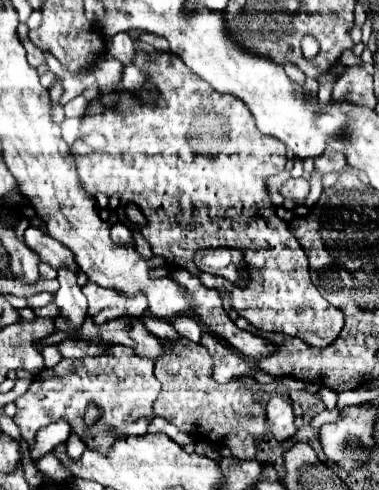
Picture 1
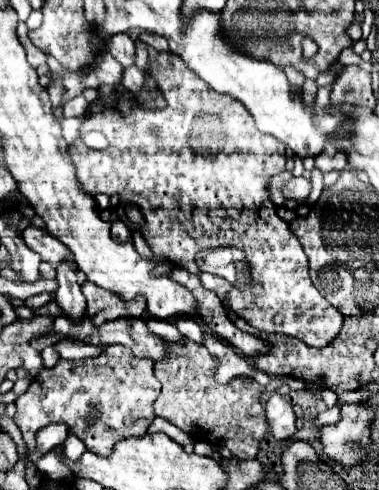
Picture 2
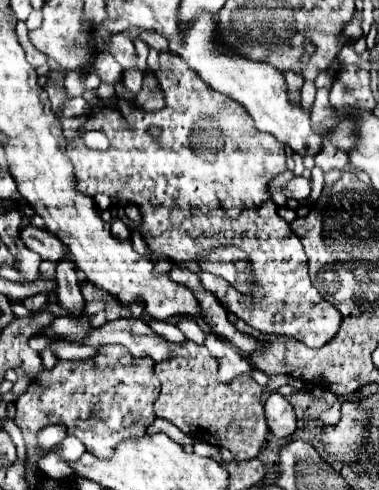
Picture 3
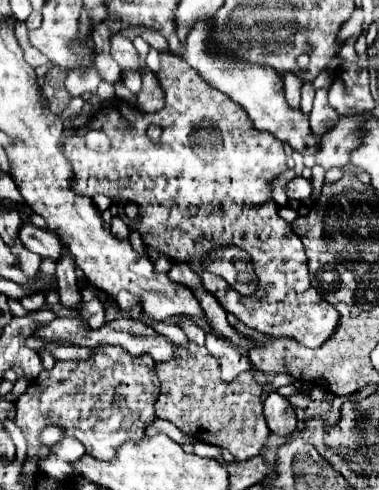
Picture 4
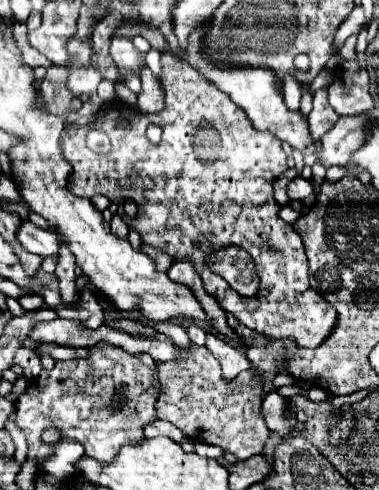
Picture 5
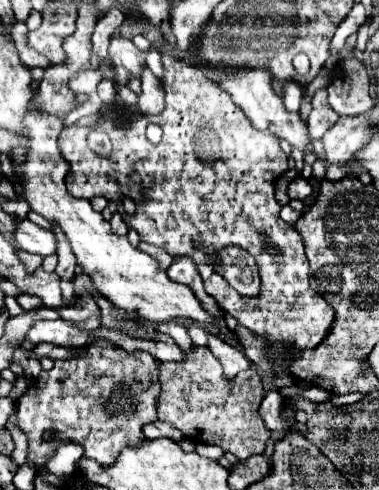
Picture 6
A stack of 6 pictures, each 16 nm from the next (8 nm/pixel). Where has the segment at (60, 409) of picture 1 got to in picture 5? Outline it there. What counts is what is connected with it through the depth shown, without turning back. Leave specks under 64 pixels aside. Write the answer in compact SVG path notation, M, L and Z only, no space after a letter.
M98 344L90 350L90 356L84 360L56 360L52 370L42 370L40 376L32 382L32 386L18 398L16 402L16 424L22 428L26 442L28 442L28 458L42 462L50 456L52 446L40 444L42 430L54 426L62 430L62 436L76 438L84 444L86 456L94 456L96 460L110 462L114 460L120 444L136 442L140 436L132 436L130 432L144 432L144 426L156 420L154 404L158 400L158 376L156 376L156 362L148 354L132 356L120 346Z

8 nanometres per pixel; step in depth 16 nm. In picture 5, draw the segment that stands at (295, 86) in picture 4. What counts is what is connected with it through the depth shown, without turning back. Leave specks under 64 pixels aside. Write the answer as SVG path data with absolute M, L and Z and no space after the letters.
M294 76L284 78L284 100L290 110L299 110L302 97L302 82Z

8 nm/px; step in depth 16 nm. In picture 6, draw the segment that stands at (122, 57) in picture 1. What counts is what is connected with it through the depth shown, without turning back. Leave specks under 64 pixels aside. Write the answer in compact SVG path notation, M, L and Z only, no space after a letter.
M114 38L110 44L110 58L116 66L116 84L126 84L126 78L130 74L140 76L140 70L144 68L146 54L140 52L132 40L128 38Z

